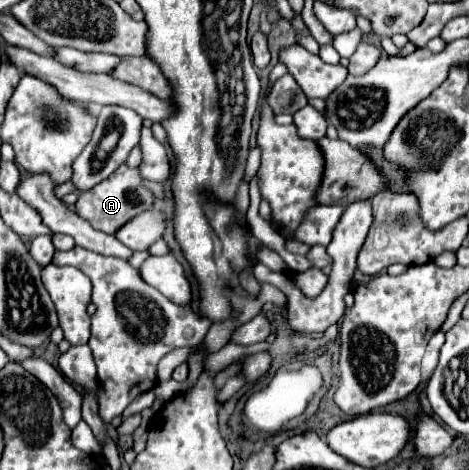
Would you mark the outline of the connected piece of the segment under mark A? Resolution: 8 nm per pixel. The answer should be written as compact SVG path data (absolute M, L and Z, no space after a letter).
M119 166L115 174L111 174L109 178L105 178L91 190L85 190L79 194L75 202L75 212L81 218L85 218L93 228L107 232L107 234L115 234L127 220L131 220L135 214L147 210L153 204L151 192L147 192L139 182L141 182L141 174L137 168Z

